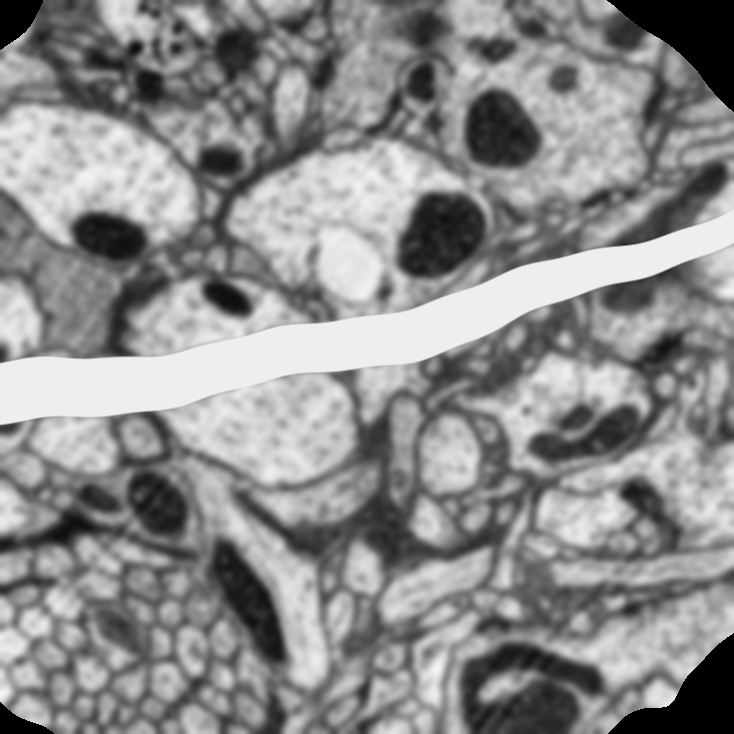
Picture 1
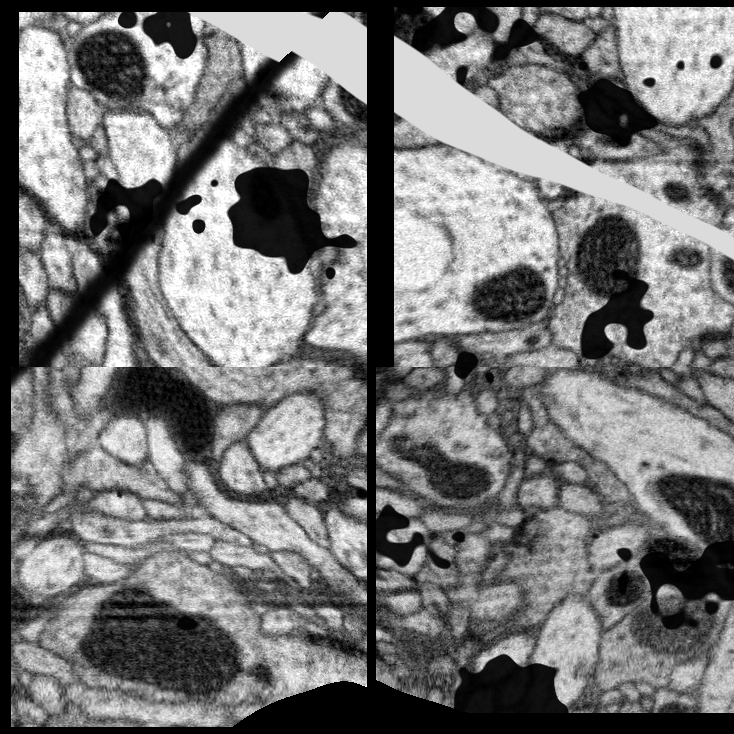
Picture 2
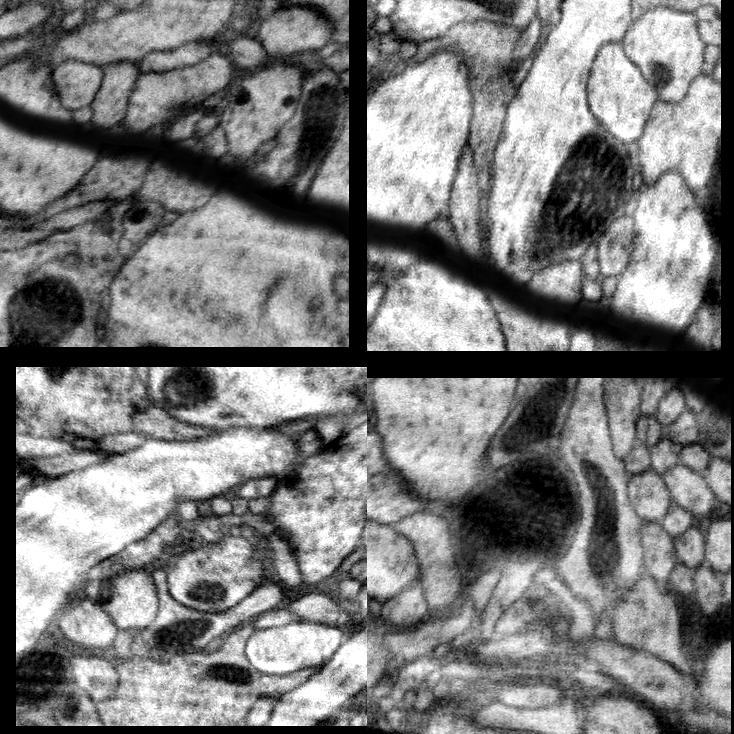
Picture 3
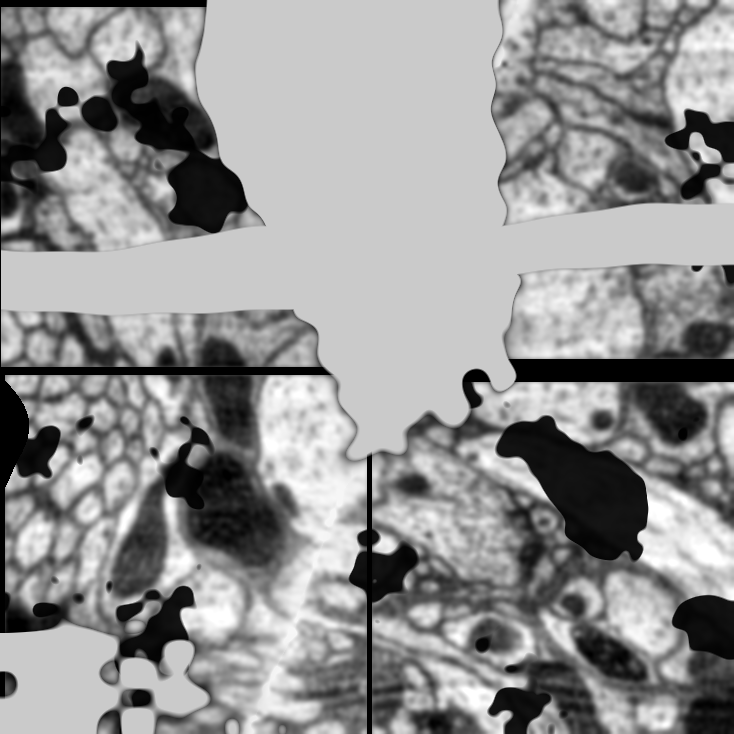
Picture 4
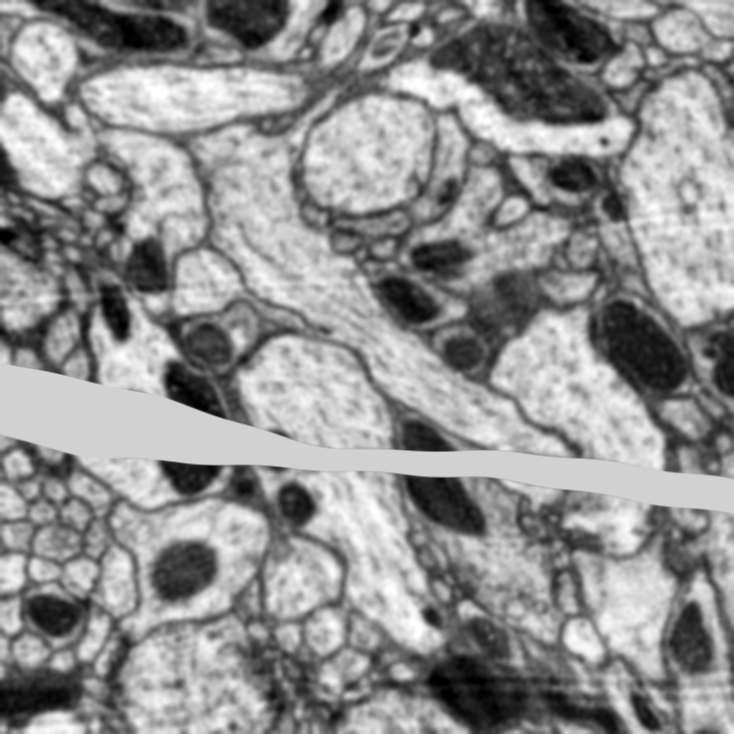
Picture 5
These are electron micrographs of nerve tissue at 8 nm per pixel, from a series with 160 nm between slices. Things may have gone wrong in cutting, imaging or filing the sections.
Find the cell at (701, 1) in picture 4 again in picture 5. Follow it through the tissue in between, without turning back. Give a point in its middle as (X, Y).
(680, 32)

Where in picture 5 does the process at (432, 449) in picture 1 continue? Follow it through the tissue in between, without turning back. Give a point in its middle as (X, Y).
(296, 575)

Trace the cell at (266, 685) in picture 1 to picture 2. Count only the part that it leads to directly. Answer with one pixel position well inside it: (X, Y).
(16, 403)

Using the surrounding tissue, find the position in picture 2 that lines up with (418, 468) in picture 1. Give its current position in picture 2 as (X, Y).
(273, 396)

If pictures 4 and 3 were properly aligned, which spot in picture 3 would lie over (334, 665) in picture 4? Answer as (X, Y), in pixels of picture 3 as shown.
(411, 712)

